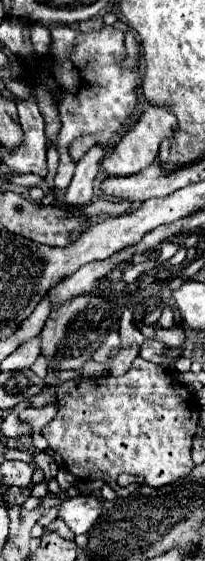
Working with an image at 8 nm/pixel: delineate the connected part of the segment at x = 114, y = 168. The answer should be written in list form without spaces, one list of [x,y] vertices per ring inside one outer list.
[[[148,100],[144,102],[142,114],[138,116],[138,120],[132,124],[132,128],[120,138],[120,142],[110,150],[110,156],[106,156],[102,160],[102,168],[112,174],[112,176],[128,176],[128,174],[136,174],[140,170],[144,170],[146,166],[150,166],[156,156],[158,156],[158,146],[164,138],[172,136],[176,130],[176,116],[174,112],[170,112],[168,108],[158,108],[156,104],[150,104]]]

